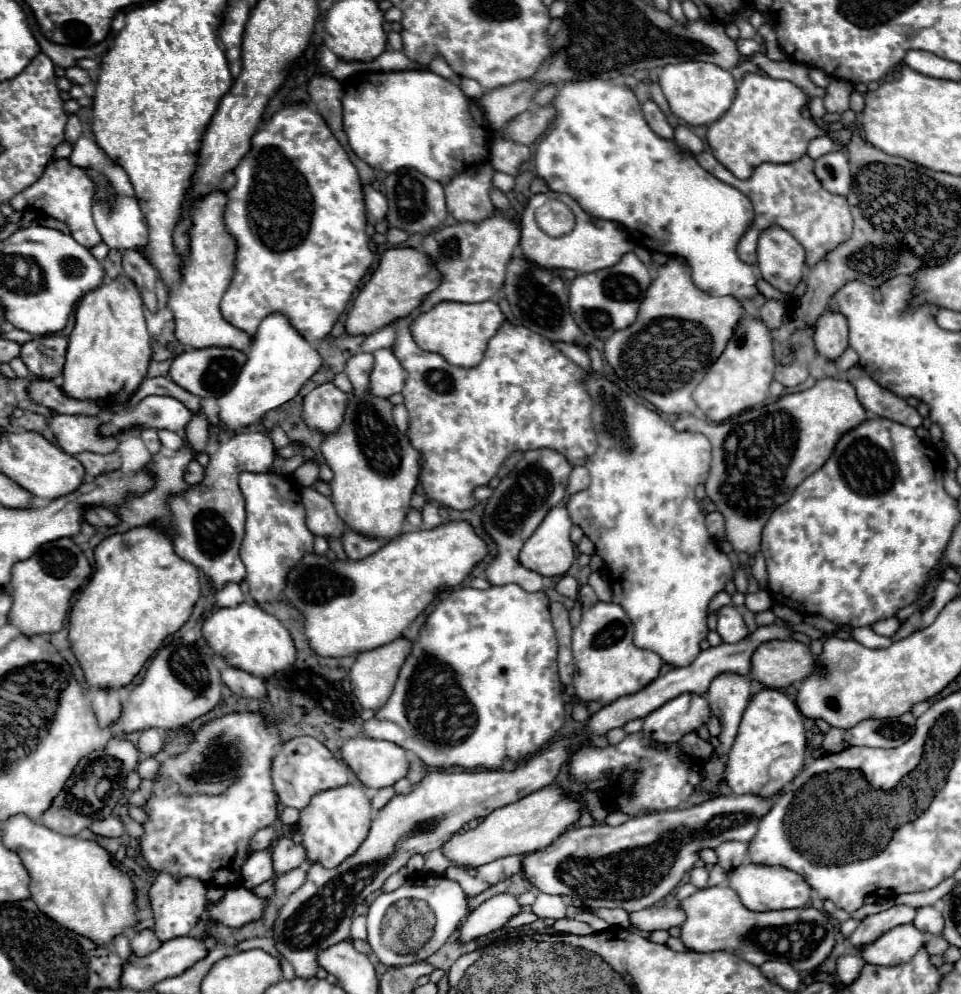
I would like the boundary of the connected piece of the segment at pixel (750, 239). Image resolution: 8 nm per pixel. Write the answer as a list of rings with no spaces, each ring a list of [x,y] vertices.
[[[707,150],[697,154],[695,158],[701,164],[701,168],[705,168],[717,180],[741,190],[755,208],[755,220],[737,244],[737,254],[743,262],[755,264],[757,236],[771,224],[783,226],[787,232],[791,232],[797,238],[797,242],[805,248],[805,254],[809,256],[809,266],[815,266],[827,252],[835,250],[839,244],[849,240],[853,232],[853,218],[849,212],[849,202],[845,196],[833,196],[831,192],[825,192],[821,184],[817,184],[817,178],[813,176],[815,162],[809,156],[801,156],[797,162],[791,162],[791,164],[761,164],[759,168],[755,168],[753,176],[747,180],[735,178]]]

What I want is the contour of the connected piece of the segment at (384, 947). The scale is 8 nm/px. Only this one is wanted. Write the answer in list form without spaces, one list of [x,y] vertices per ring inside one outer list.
[[[419,874],[409,876],[405,884],[393,892],[381,892],[367,912],[367,942],[377,956],[377,960],[385,966],[407,966],[421,960],[427,960],[433,952],[437,952],[449,936],[461,926],[461,922],[467,916],[467,894],[461,890],[461,886],[445,876],[433,876],[433,874]]]

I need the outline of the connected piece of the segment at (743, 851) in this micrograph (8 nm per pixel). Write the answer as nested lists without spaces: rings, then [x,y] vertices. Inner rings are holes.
[[[725,842],[715,852],[719,856],[717,864],[725,872],[731,872],[733,868],[737,868],[749,860],[749,846],[745,842]]]

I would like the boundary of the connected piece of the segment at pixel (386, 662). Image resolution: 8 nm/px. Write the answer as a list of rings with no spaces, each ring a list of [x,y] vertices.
[[[397,638],[385,646],[379,646],[375,650],[369,650],[369,652],[361,652],[357,654],[357,660],[355,664],[351,666],[351,690],[355,694],[355,698],[359,700],[359,704],[363,708],[371,708],[371,710],[379,710],[385,706],[385,702],[389,700],[391,692],[393,692],[393,686],[395,686],[395,680],[397,680],[397,674],[405,662],[405,658],[409,656],[409,648],[411,648],[411,642],[405,640],[405,638]]]

